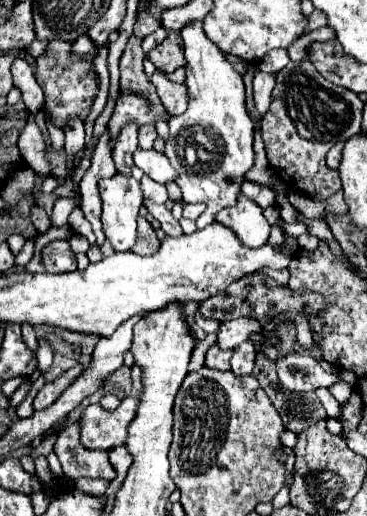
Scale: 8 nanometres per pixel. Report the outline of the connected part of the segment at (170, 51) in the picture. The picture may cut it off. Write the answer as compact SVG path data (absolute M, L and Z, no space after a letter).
M169 32L167 40L163 44L159 44L157 48L153 48L147 58L155 64L157 70L171 74L177 68L181 68L185 64L185 56L183 56L183 46L181 40L177 36L177 32Z

